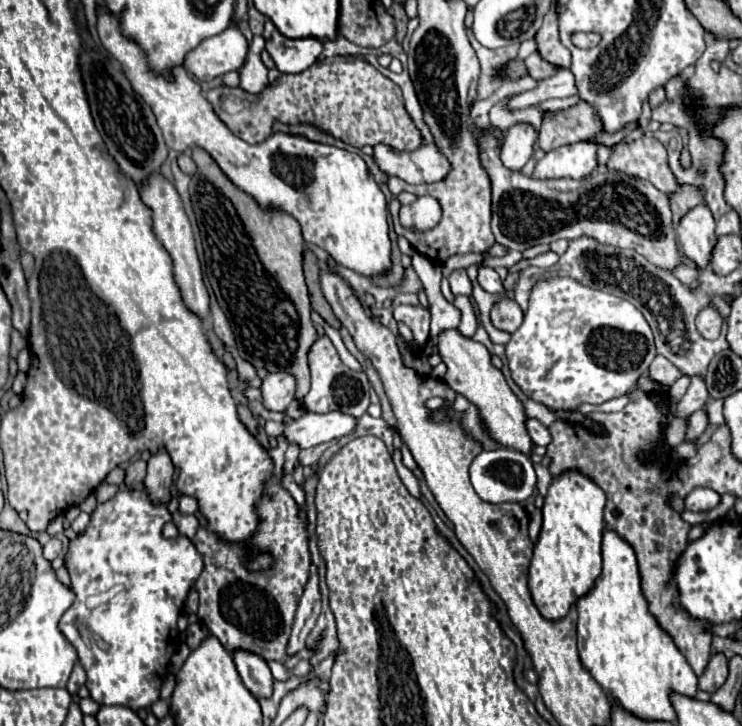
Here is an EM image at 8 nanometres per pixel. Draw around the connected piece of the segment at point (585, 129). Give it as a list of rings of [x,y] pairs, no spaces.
[[[578,103],[578,105],[574,105],[574,107],[566,109],[566,111],[558,111],[558,113],[546,111],[544,113],[544,123],[542,123],[542,129],[540,129],[540,135],[538,135],[538,143],[546,153],[552,151],[552,149],[558,149],[562,145],[572,145],[572,143],[578,143],[578,141],[592,141],[592,143],[598,143],[598,145],[612,147],[612,145],[620,143],[636,127],[638,127],[638,121],[632,121],[632,123],[624,125],[620,131],[616,131],[616,133],[608,133],[604,129],[604,125],[602,125],[602,119],[596,113],[596,109],[590,103]]]

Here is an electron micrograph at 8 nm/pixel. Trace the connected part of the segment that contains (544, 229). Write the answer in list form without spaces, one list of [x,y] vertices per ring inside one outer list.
[[[490,135],[480,137],[480,157],[482,163],[488,169],[488,175],[492,179],[492,233],[496,237],[496,243],[514,249],[524,251],[528,247],[540,245],[540,243],[552,243],[558,239],[580,239],[588,237],[602,245],[614,245],[622,249],[634,249],[640,255],[644,255],[650,263],[670,271],[676,265],[680,265],[680,255],[676,249],[676,233],[672,229],[672,211],[668,197],[660,193],[652,183],[646,179],[630,177],[618,171],[608,171],[606,165],[596,167],[592,175],[572,181],[572,179],[532,179],[522,173],[508,171],[498,157],[498,145]]]

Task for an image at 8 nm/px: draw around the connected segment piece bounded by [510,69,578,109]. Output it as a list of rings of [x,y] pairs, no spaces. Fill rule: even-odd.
[[[558,69],[556,75],[552,75],[544,81],[538,81],[536,89],[516,95],[510,101],[510,107],[512,109],[524,109],[524,107],[538,105],[540,101],[546,101],[552,97],[570,97],[576,93],[578,93],[578,87],[576,87],[574,73],[570,69]]]

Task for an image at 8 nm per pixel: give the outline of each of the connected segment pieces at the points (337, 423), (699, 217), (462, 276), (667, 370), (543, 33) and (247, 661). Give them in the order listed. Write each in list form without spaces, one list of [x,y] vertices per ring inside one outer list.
[[[330,411],[324,415],[304,413],[292,421],[266,421],[264,429],[268,437],[284,437],[286,441],[298,445],[300,449],[308,449],[332,439],[340,439],[352,433],[356,427],[356,419],[344,415],[340,411]]]
[[[700,203],[682,217],[676,229],[684,255],[690,261],[694,261],[700,271],[706,271],[712,261],[712,251],[718,241],[714,227],[716,223],[712,219],[710,209],[704,203]]]
[[[464,269],[454,271],[448,277],[448,281],[450,281],[450,289],[452,289],[454,295],[470,295],[472,293],[472,285],[470,285],[470,279],[468,279],[468,275],[466,275]]]
[[[657,355],[649,367],[649,375],[652,380],[671,388],[674,382],[681,376],[681,373],[665,357]]]
[[[552,3],[550,11],[546,13],[544,23],[542,23],[542,27],[540,27],[540,31],[536,33],[534,39],[536,39],[538,53],[542,55],[542,59],[546,59],[554,67],[570,67],[572,55],[560,43],[560,37],[558,37],[558,11],[556,11],[556,3]]]
[[[234,655],[234,663],[242,677],[242,683],[254,697],[268,699],[272,695],[274,677],[264,659],[260,659],[258,655]]]

